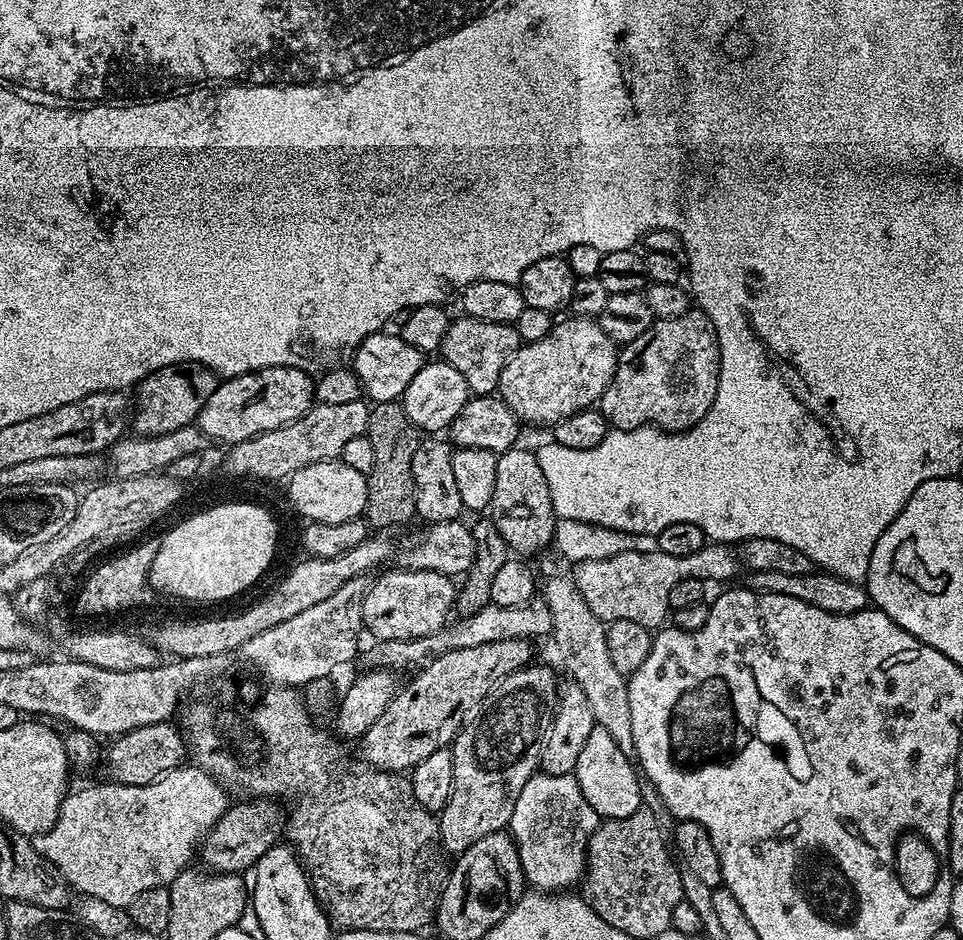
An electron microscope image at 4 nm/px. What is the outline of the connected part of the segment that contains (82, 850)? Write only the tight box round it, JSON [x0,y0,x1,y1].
[34,764,230,908]

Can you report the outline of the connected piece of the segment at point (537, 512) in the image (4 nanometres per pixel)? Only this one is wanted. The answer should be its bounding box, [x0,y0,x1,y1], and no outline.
[490,446,558,558]

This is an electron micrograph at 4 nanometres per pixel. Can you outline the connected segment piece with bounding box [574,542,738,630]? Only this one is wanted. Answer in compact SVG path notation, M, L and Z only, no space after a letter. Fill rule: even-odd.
M712 542L686 558L674 558L674 554L657 550L623 552L609 560L582 562L574 568L576 588L586 600L586 606L590 606L590 610L598 619L605 622L629 620L638 622L638 626L656 630L669 619L670 590L673 586L678 586L680 580L694 578L711 582L735 578L738 556L733 549L731 552L728 548L731 547L720 542Z

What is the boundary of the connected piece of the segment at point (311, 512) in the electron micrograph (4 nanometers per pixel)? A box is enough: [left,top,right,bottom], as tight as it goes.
[286,458,368,522]

